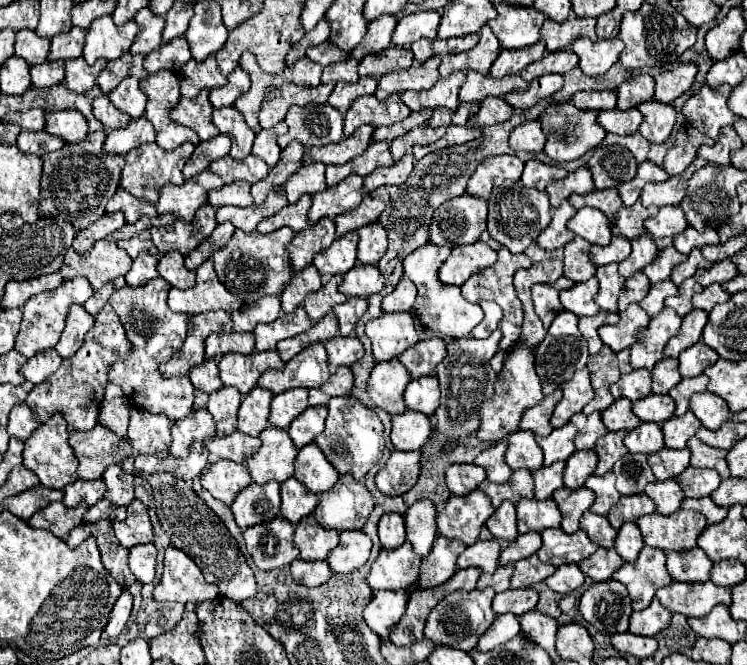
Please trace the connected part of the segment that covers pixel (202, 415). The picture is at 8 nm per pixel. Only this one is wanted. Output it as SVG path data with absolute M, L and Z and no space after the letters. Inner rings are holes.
M192 410L184 420L174 422L170 454L176 458L184 458L190 452L192 442L204 442L214 434L216 426L208 410Z

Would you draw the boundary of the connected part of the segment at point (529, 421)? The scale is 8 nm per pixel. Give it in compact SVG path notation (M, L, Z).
M556 388L556 392L550 394L550 396L546 396L538 406L528 408L528 410L522 414L520 430L530 430L530 432L534 432L536 436L546 438L546 436L552 432L550 416L552 416L556 404L560 402L560 396L562 396L562 390Z

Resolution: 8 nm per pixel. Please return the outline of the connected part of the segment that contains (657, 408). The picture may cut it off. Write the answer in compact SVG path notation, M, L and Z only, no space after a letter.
M650 394L650 396L634 402L634 414L642 422L664 424L666 420L670 420L674 416L674 400L668 394L666 396Z

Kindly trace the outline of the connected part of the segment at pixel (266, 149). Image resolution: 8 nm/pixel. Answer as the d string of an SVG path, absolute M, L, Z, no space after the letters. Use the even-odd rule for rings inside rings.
M272 128L272 130L262 130L256 134L256 140L254 140L254 148L252 148L252 154L262 158L270 168L274 168L280 160L280 146L276 144L278 140L278 128Z

